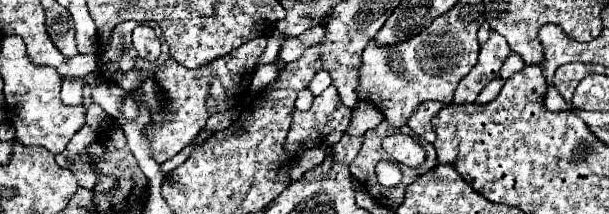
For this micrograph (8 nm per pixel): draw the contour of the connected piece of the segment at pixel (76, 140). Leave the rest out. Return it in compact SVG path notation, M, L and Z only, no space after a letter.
M84 126L80 132L76 132L72 136L66 150L56 156L56 164L60 168L66 168L66 170L74 172L76 178L78 178L78 184L82 188L88 188L88 190L94 190L94 182L96 182L96 174L92 172L92 164L86 156L86 146L94 138L96 138L94 130L90 126Z

